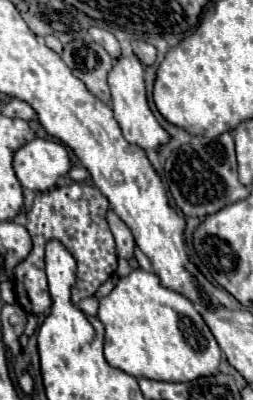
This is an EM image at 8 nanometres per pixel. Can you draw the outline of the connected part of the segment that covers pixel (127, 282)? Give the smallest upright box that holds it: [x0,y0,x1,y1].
[98,268,220,382]

